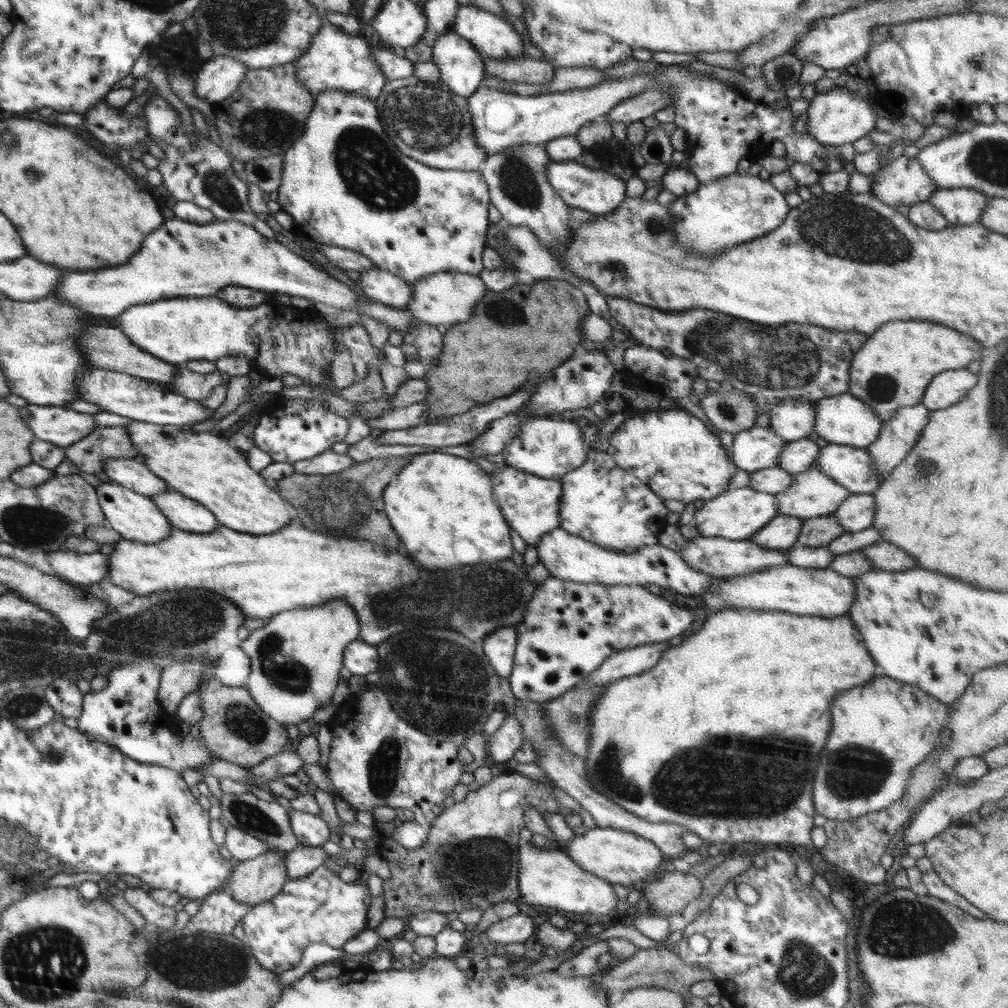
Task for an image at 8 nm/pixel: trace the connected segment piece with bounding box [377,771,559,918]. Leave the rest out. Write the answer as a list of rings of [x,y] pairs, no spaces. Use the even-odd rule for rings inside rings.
[[[504,772],[502,775],[495,776],[492,780],[484,783],[475,791],[470,791],[464,800],[455,802],[450,808],[444,808],[443,811],[432,821],[428,837],[426,842],[421,844],[418,848],[404,848],[398,846],[395,840],[390,838],[390,834],[383,834],[379,831],[379,841],[377,842],[377,856],[382,857],[388,864],[391,870],[391,876],[388,880],[383,882],[384,899],[386,903],[385,916],[386,918],[409,918],[412,915],[419,912],[434,911],[440,913],[447,912],[460,912],[461,910],[472,910],[477,908],[478,910],[486,910],[496,904],[502,902],[520,902],[520,892],[518,888],[518,877],[519,877],[519,857],[517,856],[518,851],[522,845],[522,839],[520,837],[520,830],[525,828],[524,822],[524,809],[526,807],[534,807],[540,814],[542,813],[558,813],[558,803],[554,799],[553,794],[550,791],[550,783],[538,783],[529,777],[521,775],[519,772]]]

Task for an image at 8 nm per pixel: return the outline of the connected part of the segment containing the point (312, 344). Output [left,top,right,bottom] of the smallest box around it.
[117,295,342,389]

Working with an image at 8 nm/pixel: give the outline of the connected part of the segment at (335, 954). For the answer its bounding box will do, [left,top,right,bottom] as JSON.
[275,942,348,985]

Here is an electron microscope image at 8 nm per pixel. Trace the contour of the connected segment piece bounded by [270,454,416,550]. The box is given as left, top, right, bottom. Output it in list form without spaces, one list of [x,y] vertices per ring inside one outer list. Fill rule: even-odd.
[[[416,454],[371,458],[355,463],[346,470],[334,474],[294,473],[282,480],[270,483],[287,503],[292,519],[299,520],[305,528],[324,532],[330,536],[345,535],[361,538],[394,550],[399,547],[399,536],[394,532],[385,513],[383,492],[390,481]]]

